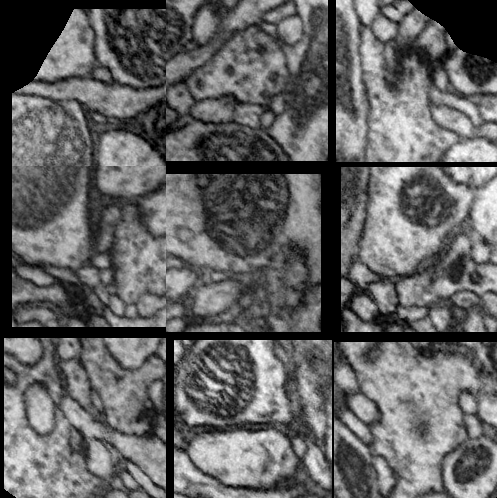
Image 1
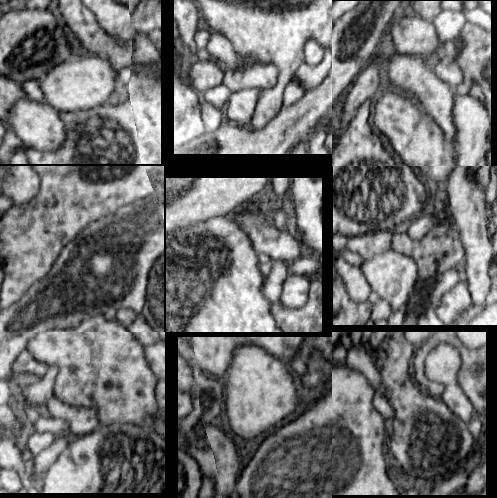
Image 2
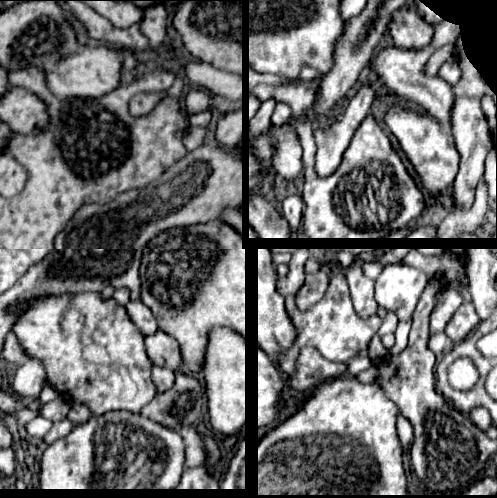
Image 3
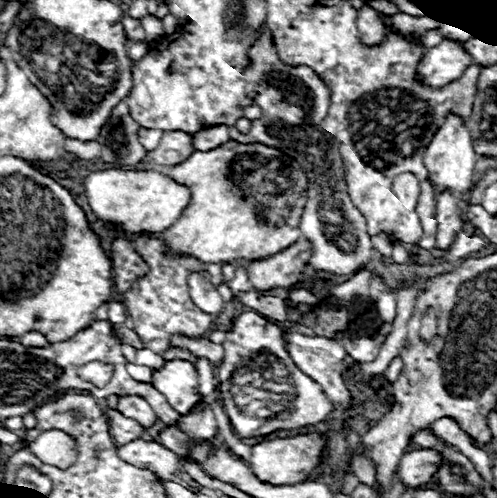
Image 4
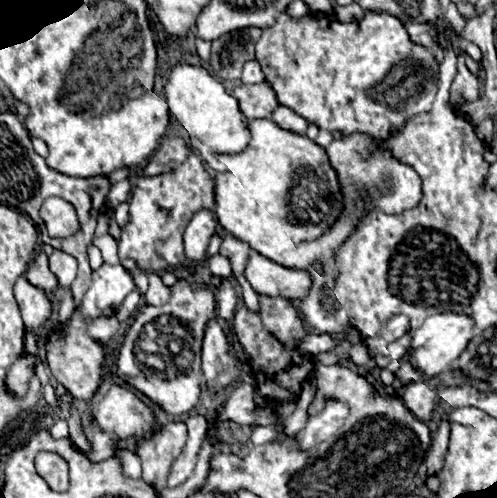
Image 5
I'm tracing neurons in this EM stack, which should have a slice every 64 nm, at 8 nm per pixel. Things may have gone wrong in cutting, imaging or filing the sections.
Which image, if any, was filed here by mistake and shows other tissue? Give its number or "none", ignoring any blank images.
none

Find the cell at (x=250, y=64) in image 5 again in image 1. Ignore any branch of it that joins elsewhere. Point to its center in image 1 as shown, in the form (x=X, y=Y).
(x=178, y=97)

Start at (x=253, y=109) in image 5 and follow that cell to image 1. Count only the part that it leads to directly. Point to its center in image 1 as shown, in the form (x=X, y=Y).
(x=219, y=111)

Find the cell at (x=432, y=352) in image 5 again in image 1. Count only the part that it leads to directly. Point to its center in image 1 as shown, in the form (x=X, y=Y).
(x=496, y=215)

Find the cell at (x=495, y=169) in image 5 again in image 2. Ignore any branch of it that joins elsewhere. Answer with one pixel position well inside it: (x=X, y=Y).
(x=21, y=184)

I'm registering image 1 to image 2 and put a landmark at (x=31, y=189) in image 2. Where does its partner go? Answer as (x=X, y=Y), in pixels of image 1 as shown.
(x=436, y=109)

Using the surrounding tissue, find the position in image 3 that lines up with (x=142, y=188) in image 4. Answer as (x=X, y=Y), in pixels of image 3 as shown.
(x=213, y=372)

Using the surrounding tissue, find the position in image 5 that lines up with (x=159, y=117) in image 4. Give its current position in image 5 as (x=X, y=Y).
(x=272, y=71)

